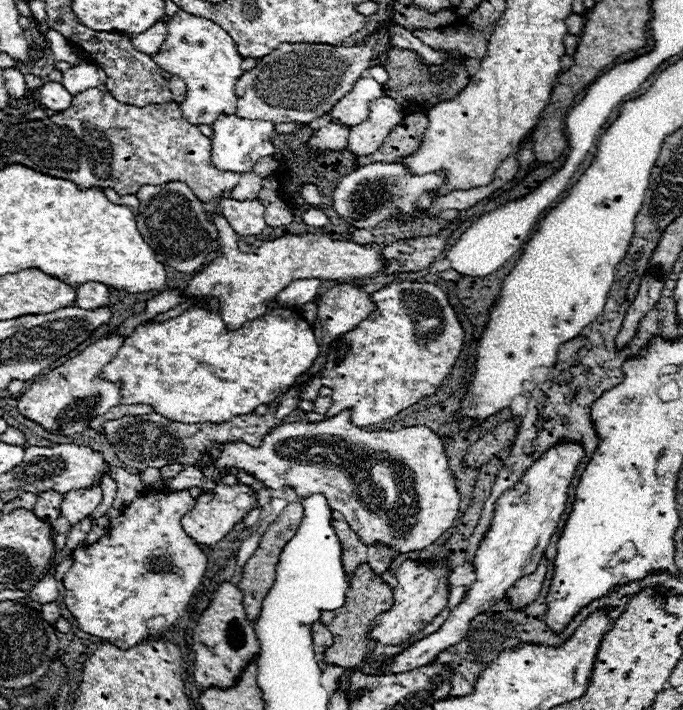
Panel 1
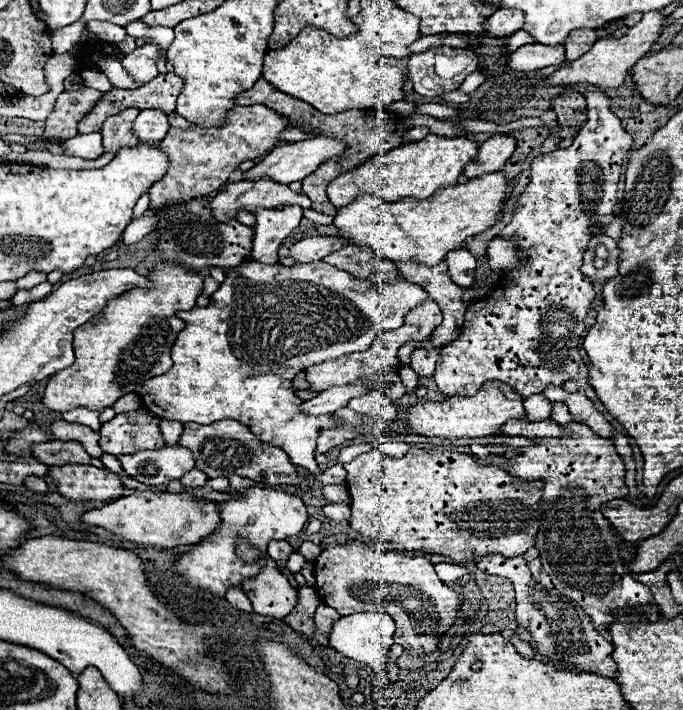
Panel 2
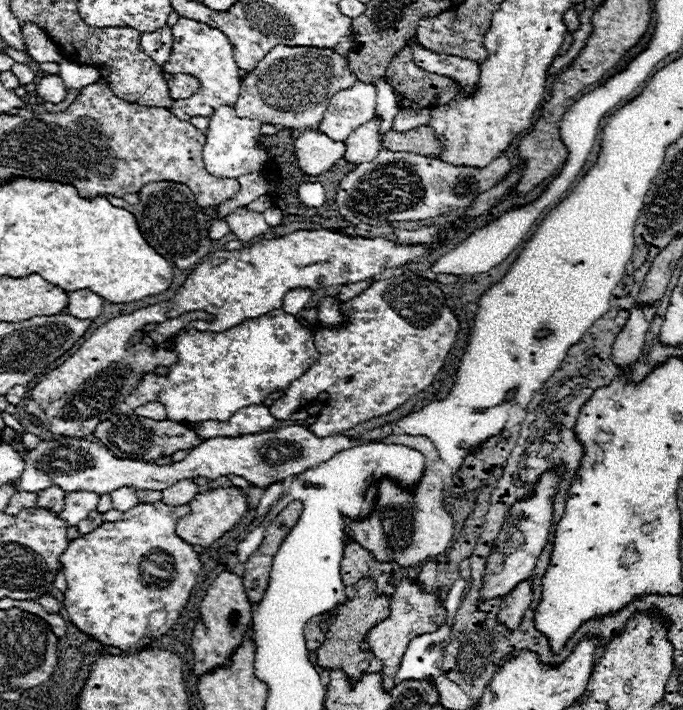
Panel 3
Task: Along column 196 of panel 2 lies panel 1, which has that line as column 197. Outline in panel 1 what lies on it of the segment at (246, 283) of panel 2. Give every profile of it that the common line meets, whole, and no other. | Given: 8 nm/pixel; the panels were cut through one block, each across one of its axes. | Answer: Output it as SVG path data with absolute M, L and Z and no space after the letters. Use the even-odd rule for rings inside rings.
M188 308L180 316L166 322L150 322L138 326L120 346L116 358L102 368L102 378L122 382L122 404L148 404L154 412L184 424L200 422L226 422L234 416L252 414L258 406L270 404L286 394L314 364L320 346L312 328L298 310L274 308L254 322L246 322L238 330L228 330L220 314L204 308Z

